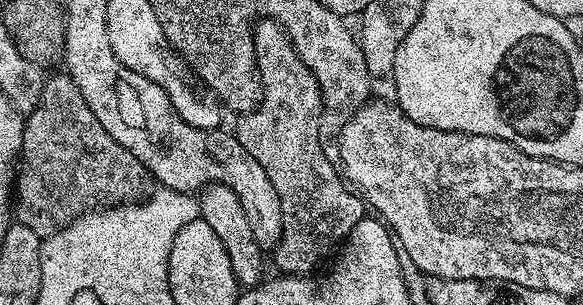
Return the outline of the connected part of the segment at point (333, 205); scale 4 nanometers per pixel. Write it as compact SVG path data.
M271 18L255 21L252 29L256 64L262 77L262 103L251 114L241 115L237 119L238 127L233 127L232 133L240 140L244 152L253 156L260 163L260 168L268 172L268 180L272 180L272 188L276 188L276 196L280 196L282 238L272 251L275 264L282 269L279 271L283 275L306 276L321 258L329 256L333 246L334 249L341 247L346 241L352 228L356 228L356 224L364 216L364 202L344 181L339 167L335 163L334 167L329 156L322 151L322 138L318 135L324 130L322 85L318 83L314 73L302 63L285 33L274 34L276 24Z

